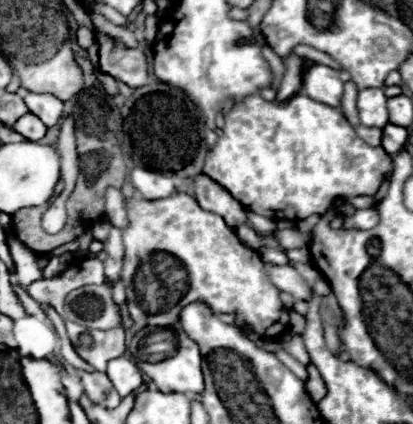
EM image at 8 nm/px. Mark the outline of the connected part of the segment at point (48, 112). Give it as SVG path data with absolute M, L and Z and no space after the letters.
M26 93L24 101L26 101L28 109L34 115L38 115L48 127L56 125L56 121L60 121L60 117L62 117L64 101L56 99L54 95L48 95L48 93Z

